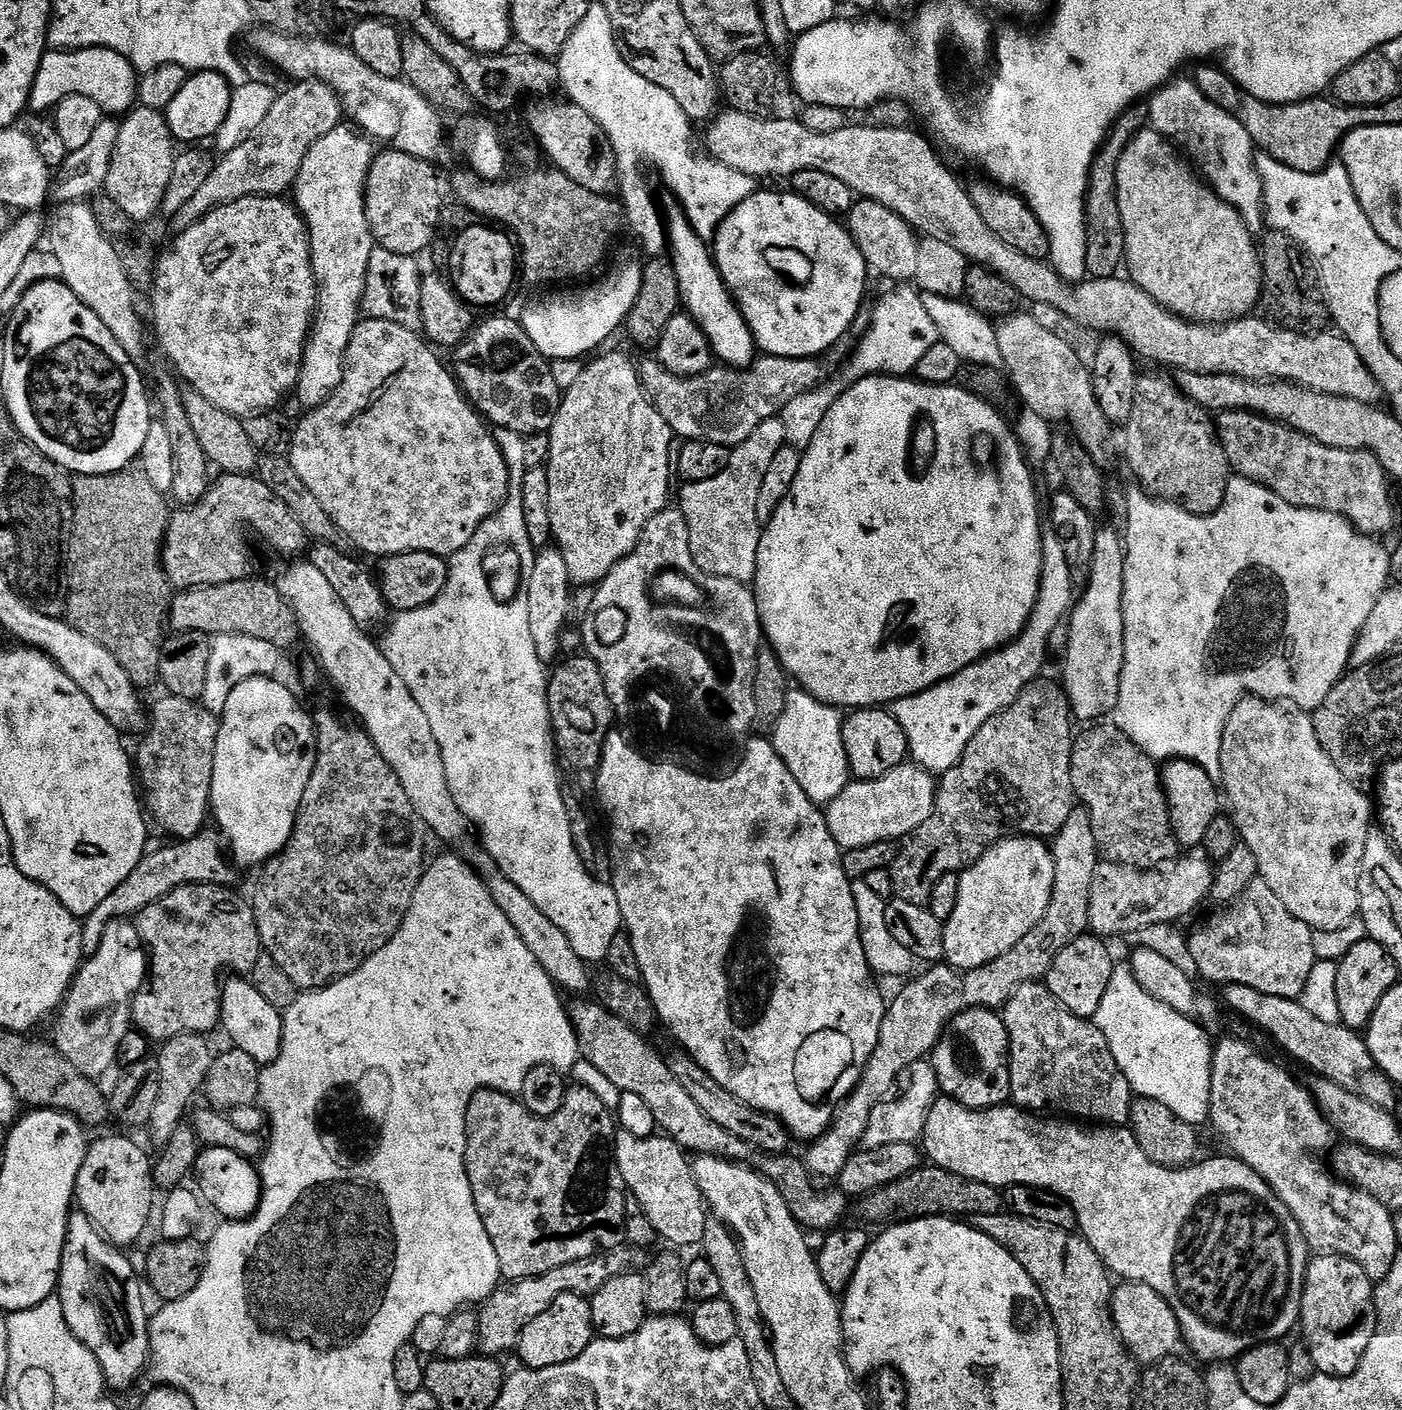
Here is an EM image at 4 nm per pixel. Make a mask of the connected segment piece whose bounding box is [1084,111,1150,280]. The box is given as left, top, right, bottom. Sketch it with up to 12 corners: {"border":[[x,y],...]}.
{"border":[[1123,112],[1092,163],[1084,206],[1086,270],[1121,271],[1124,227],[1116,171],[1124,147],[1149,127]]}

